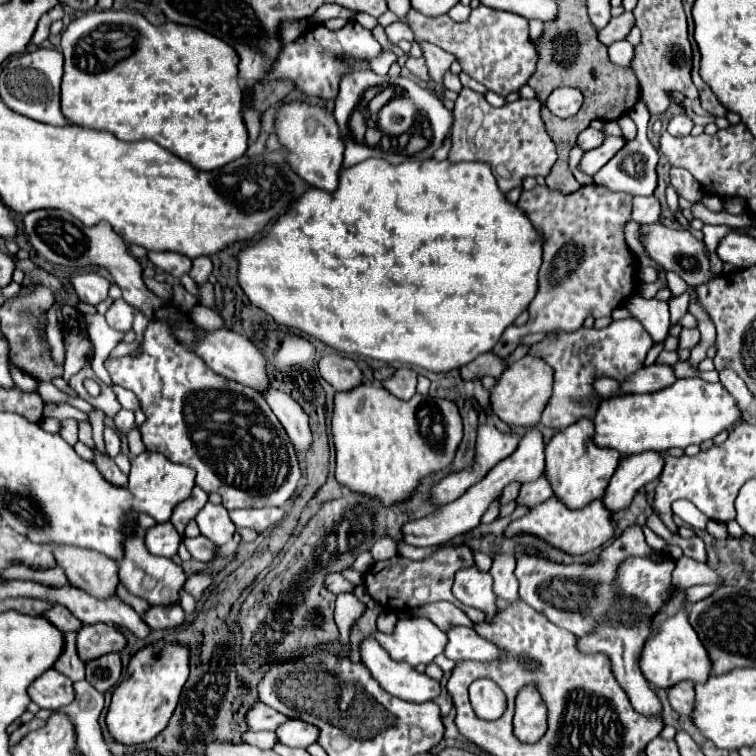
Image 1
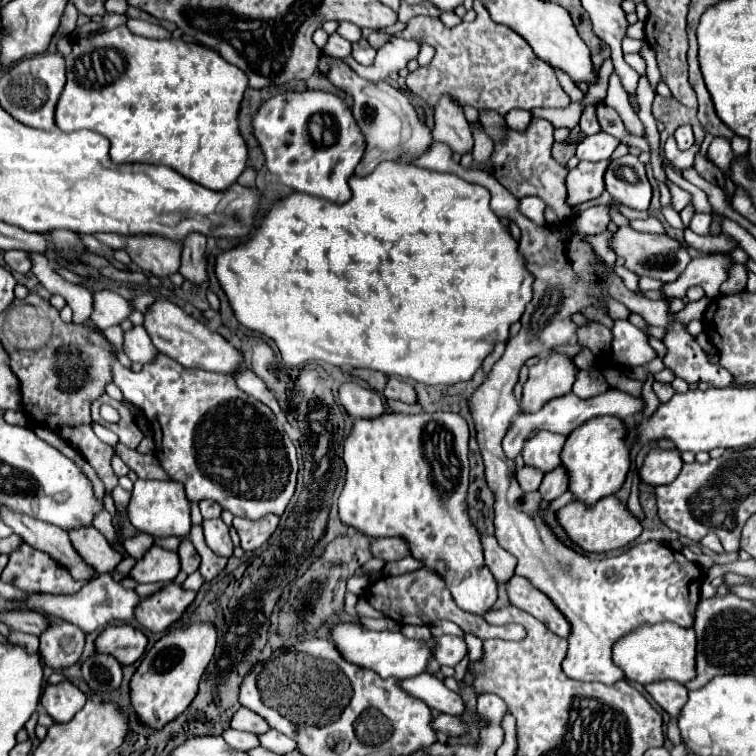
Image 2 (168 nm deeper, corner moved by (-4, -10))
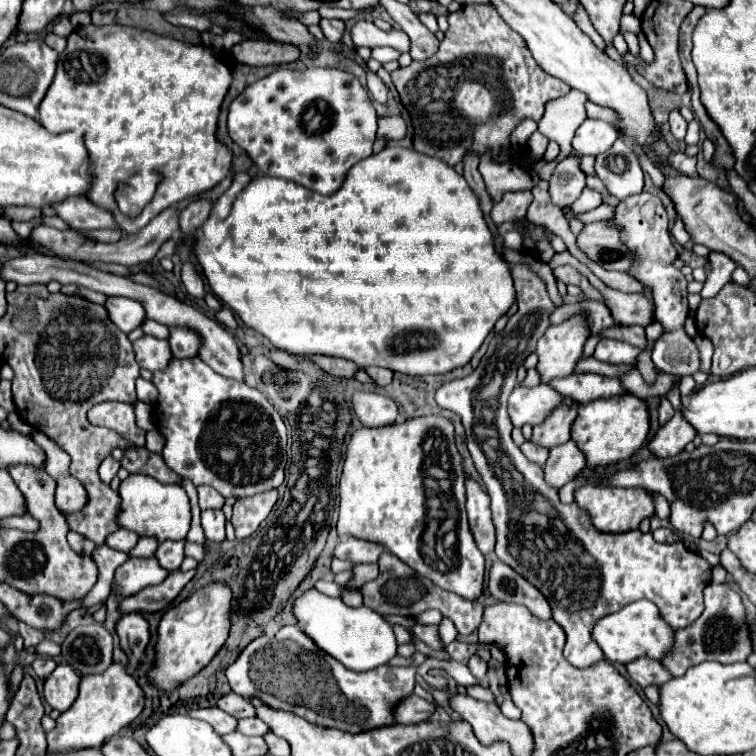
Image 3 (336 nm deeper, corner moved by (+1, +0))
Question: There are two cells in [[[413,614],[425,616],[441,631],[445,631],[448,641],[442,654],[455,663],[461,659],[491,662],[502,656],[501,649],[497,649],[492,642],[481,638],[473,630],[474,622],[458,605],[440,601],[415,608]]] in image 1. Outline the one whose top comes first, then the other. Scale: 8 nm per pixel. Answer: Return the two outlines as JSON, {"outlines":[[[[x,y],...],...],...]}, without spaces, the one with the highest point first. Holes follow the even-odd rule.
{"outlines":[[[[444,601],[415,608],[413,614],[415,616],[425,616],[424,618],[432,620],[445,633],[447,633],[447,630],[454,628],[454,626],[463,625],[465,627],[472,627],[474,623],[458,605]]],[[[463,625],[454,626],[447,630],[448,641],[445,646],[447,658],[457,663],[461,659],[474,659],[478,662],[491,662],[502,656],[501,649],[497,649],[492,642],[481,638],[473,627]]]]}

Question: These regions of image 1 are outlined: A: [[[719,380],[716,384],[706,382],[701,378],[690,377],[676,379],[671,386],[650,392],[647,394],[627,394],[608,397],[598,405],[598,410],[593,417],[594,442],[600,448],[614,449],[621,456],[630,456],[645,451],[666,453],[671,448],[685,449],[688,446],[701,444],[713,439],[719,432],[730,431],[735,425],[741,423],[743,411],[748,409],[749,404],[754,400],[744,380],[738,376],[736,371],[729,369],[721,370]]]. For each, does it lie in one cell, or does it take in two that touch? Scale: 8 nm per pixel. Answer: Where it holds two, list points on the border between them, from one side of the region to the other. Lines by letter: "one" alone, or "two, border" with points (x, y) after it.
A: two, border (720, 381), (720, 384), (736, 400), (742, 411)

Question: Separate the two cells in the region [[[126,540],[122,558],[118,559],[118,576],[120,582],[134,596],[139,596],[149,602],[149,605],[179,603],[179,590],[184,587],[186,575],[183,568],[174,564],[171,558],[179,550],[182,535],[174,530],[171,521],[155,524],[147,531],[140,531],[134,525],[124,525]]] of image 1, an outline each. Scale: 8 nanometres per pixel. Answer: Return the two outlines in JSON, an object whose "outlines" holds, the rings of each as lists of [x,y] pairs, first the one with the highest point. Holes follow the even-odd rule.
{"outlines":[[[[171,521],[155,524],[152,528],[144,531],[145,548],[154,557],[171,559],[179,550],[182,535],[174,530]]],[[[124,525],[126,540],[122,558],[118,559],[118,576],[120,582],[128,588],[134,596],[139,596],[149,602],[149,605],[179,603],[179,590],[184,587],[186,575],[183,568],[174,564],[171,559],[154,557],[145,548],[144,533],[134,525]]]]}

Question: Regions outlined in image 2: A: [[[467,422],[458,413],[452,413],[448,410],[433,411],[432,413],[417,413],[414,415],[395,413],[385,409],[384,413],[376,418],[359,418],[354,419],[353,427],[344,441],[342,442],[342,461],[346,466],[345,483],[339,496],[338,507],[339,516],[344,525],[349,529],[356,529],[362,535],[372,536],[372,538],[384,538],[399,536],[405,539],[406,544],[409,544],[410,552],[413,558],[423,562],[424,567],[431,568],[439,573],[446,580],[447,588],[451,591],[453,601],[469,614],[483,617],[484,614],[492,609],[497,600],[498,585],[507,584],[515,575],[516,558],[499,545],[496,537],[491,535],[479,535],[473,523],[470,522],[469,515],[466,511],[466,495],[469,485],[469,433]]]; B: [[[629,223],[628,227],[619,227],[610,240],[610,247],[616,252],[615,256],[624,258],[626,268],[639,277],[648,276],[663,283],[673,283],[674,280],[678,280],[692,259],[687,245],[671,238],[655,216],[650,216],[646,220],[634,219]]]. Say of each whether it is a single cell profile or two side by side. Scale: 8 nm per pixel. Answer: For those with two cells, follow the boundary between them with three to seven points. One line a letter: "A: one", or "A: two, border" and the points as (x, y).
A: two, border (480, 535), (484, 564), (497, 585)
B: two, border (628, 227), (648, 233), (666, 233)

